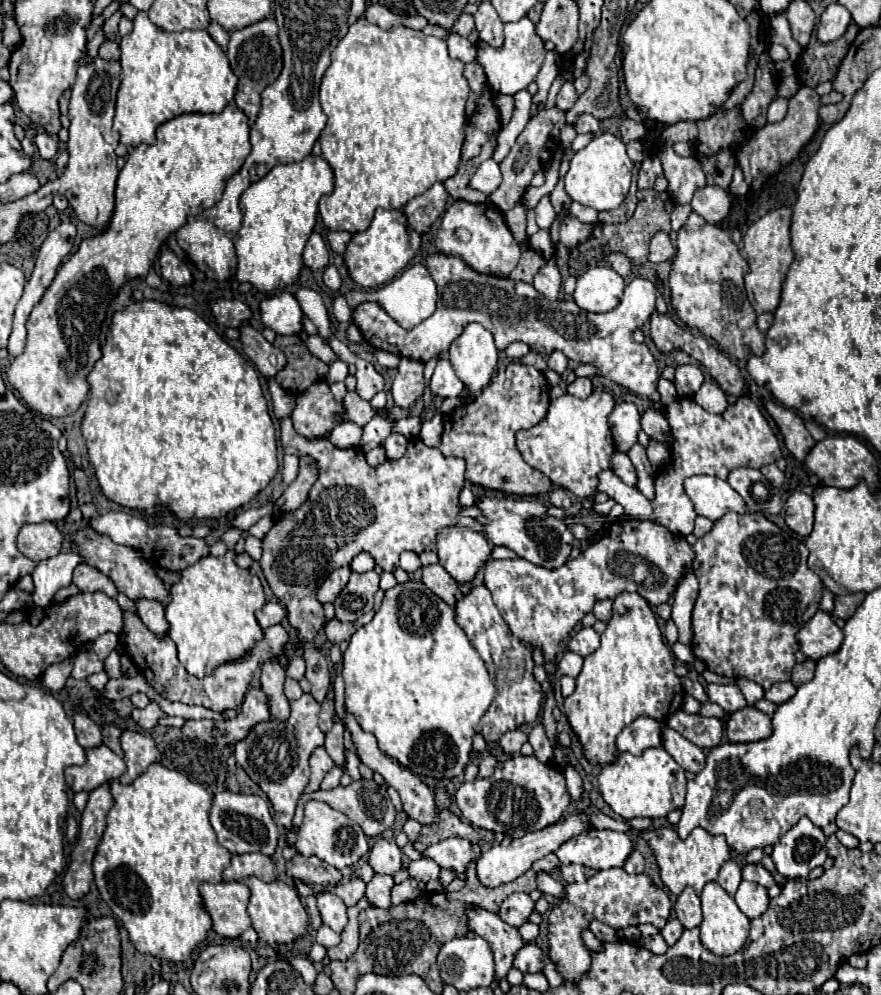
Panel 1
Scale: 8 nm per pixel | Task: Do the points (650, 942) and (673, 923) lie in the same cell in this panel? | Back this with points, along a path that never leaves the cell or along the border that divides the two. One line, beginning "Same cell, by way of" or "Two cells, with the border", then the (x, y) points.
Two cells, with the border (660, 933), (664, 937), (664, 940), (666, 940), (666, 944), (668, 944), (669, 947)

